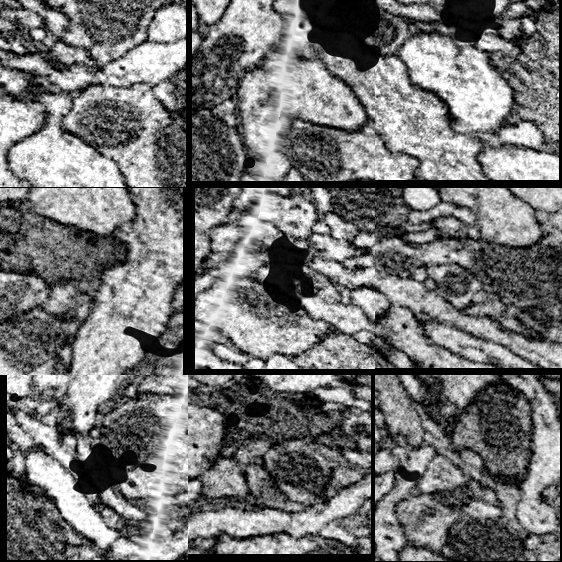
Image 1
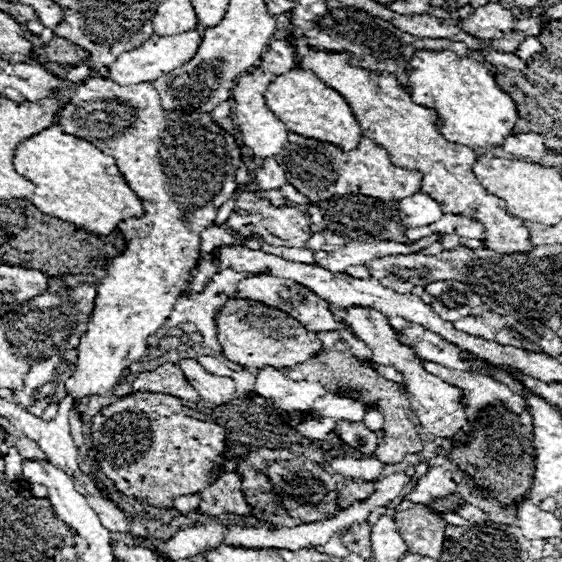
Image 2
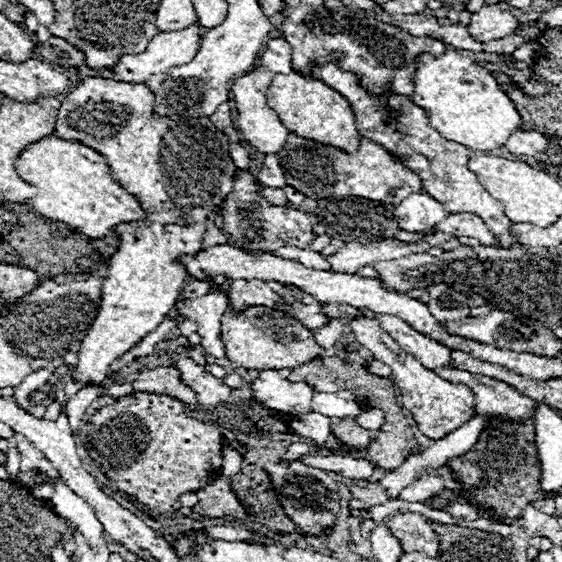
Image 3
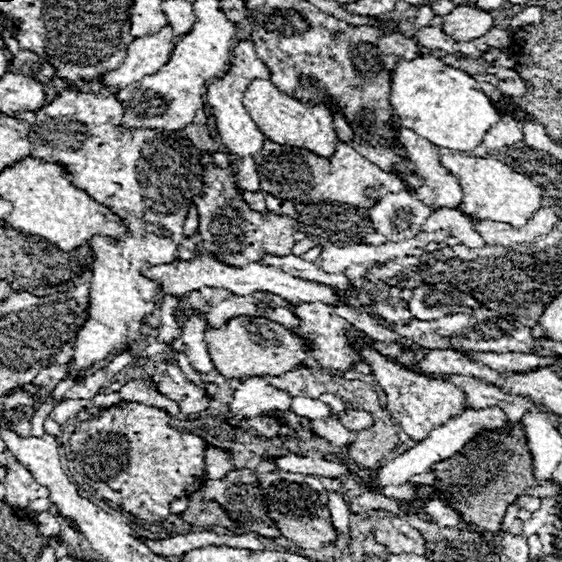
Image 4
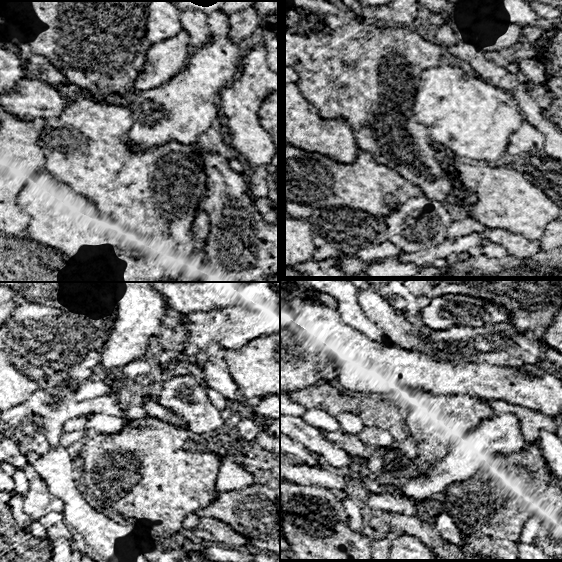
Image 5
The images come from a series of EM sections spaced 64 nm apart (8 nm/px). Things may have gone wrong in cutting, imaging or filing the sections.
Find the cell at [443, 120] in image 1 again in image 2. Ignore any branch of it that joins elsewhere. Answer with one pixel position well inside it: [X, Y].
[387, 115]

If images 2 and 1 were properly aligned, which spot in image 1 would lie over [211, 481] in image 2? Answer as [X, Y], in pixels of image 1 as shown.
[208, 467]

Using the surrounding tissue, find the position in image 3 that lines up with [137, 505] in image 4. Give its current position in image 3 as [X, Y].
[149, 495]

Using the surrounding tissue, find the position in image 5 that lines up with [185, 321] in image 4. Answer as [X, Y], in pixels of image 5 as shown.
[205, 336]

